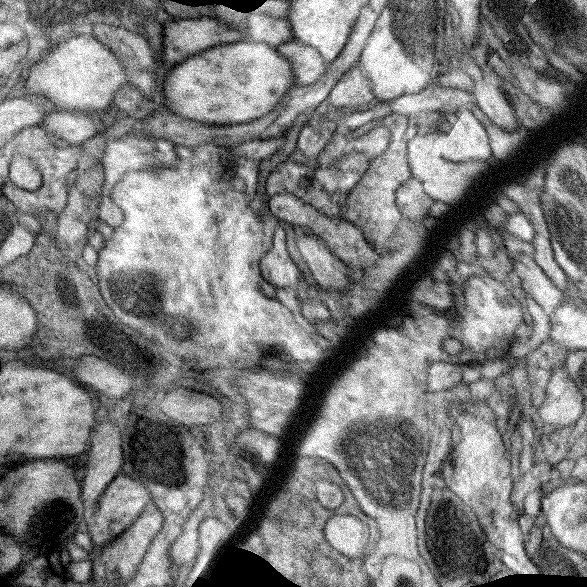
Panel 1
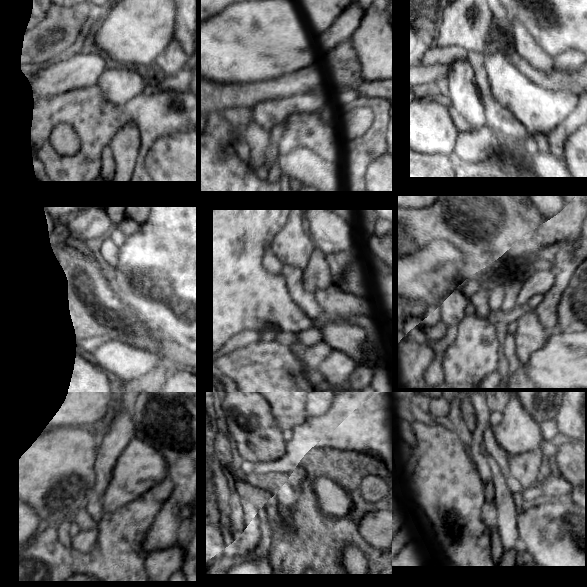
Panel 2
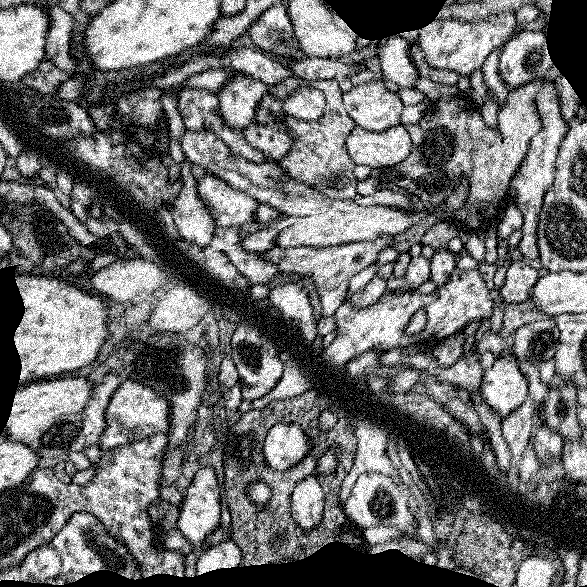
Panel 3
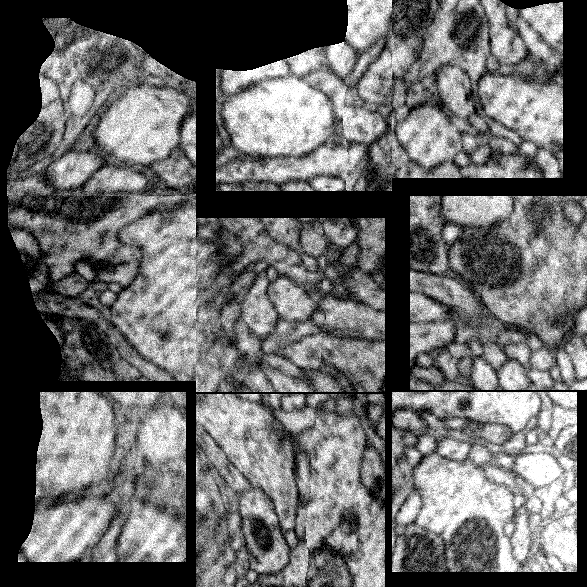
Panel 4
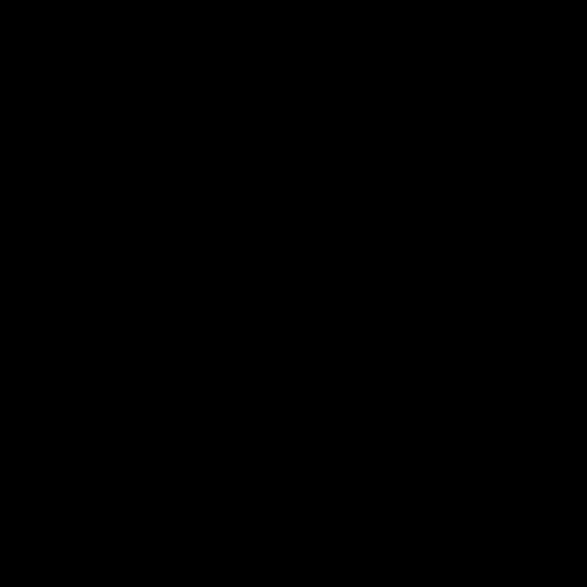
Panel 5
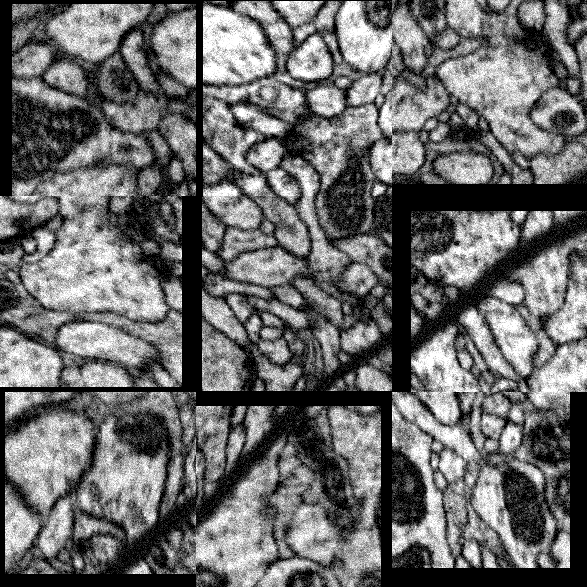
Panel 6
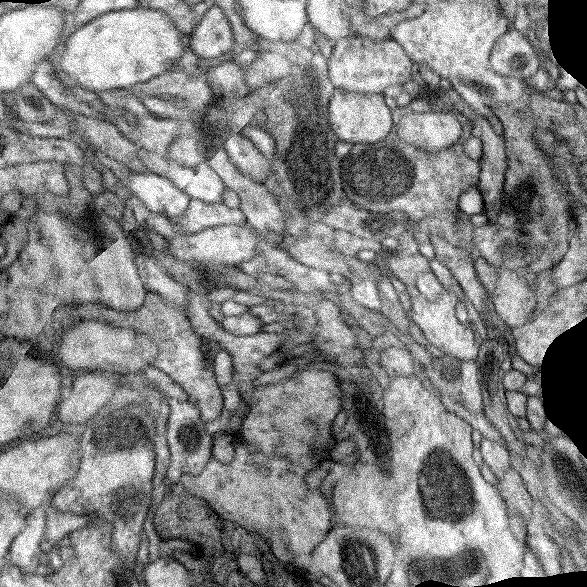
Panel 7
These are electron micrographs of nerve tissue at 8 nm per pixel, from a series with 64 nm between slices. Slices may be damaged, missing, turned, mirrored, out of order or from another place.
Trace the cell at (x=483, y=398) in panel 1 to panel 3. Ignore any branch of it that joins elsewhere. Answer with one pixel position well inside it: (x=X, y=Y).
(x=402, y=383)

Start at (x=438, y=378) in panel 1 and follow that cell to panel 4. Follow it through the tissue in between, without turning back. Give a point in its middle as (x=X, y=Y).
(x=412, y=422)

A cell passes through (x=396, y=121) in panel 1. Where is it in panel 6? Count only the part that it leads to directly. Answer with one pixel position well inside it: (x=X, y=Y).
(x=338, y=146)

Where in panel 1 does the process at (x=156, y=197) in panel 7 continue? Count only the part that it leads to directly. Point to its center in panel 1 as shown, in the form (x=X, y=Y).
(x=328, y=269)

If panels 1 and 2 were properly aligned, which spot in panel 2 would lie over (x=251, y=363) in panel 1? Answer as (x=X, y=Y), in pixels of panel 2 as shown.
(x=250, y=340)

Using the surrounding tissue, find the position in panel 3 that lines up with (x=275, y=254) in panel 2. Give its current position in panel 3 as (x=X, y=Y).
(x=178, y=226)

